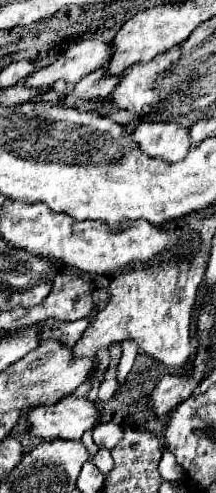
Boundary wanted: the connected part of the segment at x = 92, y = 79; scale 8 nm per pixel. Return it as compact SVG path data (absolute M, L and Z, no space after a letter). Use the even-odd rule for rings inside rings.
M99 68L75 84L75 96L79 96L79 98L107 98L115 90L119 80L121 80L119 76L109 76L105 72L105 68ZM103 76L109 82L103 82Z

